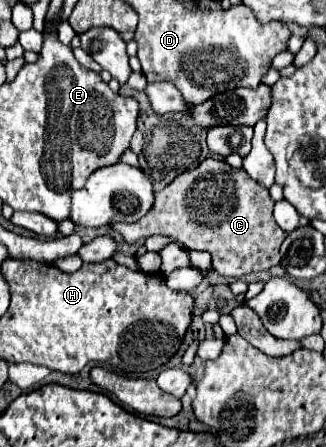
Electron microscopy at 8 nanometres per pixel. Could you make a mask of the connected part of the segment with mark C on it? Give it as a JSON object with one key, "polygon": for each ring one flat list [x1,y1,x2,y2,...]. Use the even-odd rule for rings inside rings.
{"polygon":[[205,159,199,167,181,173,157,193,153,209,137,223,113,223,127,243,139,237,175,237,195,251,207,251,219,275,241,277,253,271,267,271,279,265,279,247,285,231,273,219,273,199,269,189,257,185,243,169,233,169,221,159]]}

